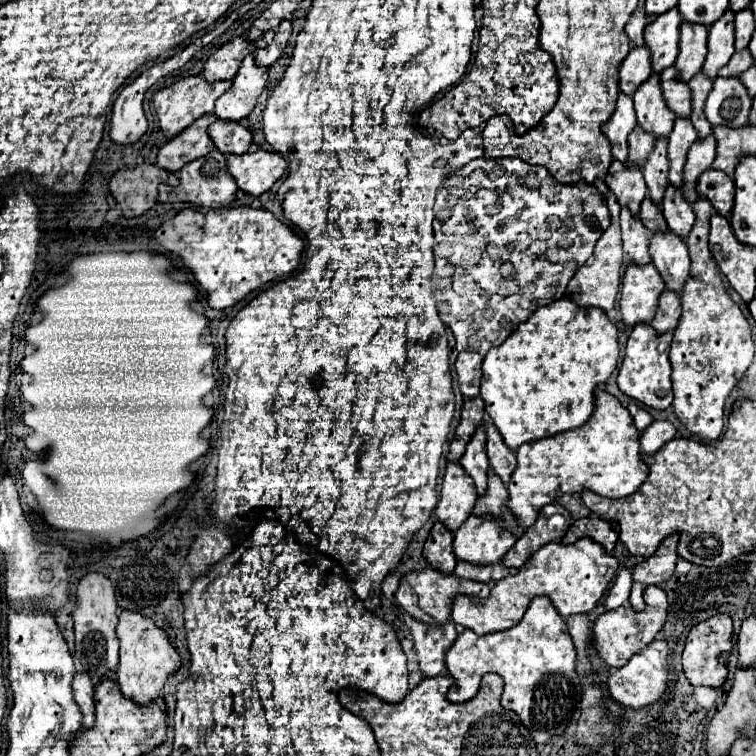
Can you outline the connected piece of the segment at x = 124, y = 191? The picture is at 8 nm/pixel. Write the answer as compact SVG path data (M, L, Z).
M143 163L117 171L109 181L109 189L125 217L139 217L155 205L159 183L177 185L179 177L157 165Z

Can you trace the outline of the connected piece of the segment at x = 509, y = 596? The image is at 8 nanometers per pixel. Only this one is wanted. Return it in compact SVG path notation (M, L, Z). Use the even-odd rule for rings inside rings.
M587 537L579 539L573 545L549 543L535 551L535 555L519 569L517 575L509 575L497 581L487 599L475 601L467 595L457 595L451 607L451 617L455 623L461 623L477 635L511 629L521 621L531 599L537 595L549 597L563 619L579 613L589 613L605 597L605 591L611 579L615 577L617 567L619 561L613 555L609 555L599 543Z

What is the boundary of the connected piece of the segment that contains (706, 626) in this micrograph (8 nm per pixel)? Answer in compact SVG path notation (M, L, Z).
M713 615L707 621L695 625L685 641L683 651L683 671L691 685L709 685L721 687L727 679L727 659L731 653L731 633L733 633L733 619L729 615Z

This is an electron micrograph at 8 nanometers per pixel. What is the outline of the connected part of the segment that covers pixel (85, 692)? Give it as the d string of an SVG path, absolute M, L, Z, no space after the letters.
M87 671L75 673L73 683L71 683L73 695L77 705L81 707L83 713L83 727L89 729L95 723L95 703L93 703L93 677Z

